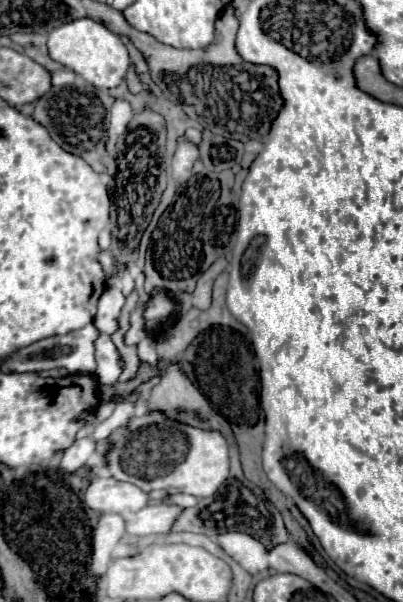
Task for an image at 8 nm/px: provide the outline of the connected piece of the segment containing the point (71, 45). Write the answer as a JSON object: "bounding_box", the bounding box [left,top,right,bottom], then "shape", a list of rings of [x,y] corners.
{"bounding_box":[47,18,129,88],"shape":[[[77,18],[55,28],[49,34],[47,48],[53,60],[65,64],[73,72],[81,74],[89,84],[99,88],[115,88],[129,68],[129,52],[121,38],[91,18]]]}

